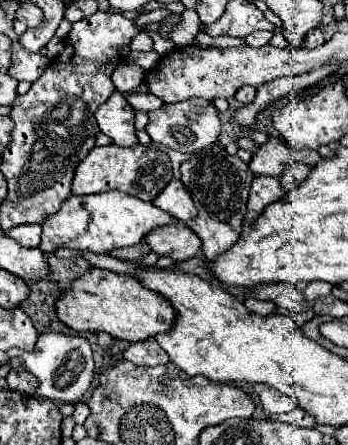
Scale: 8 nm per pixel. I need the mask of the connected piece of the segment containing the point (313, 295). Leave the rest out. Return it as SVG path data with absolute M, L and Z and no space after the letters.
M311 282L311 284L307 284L305 286L305 290L303 290L303 294L305 294L305 298L307 300L317 300L319 296L325 296L325 294L331 294L331 284L325 284L325 282Z

